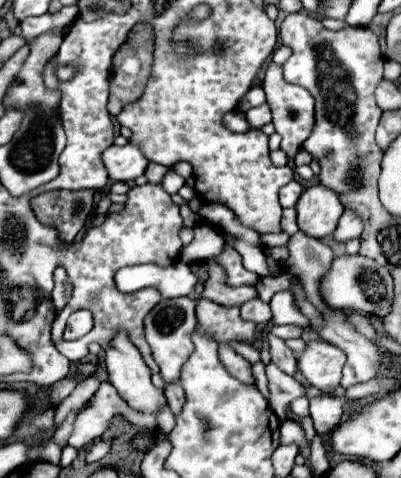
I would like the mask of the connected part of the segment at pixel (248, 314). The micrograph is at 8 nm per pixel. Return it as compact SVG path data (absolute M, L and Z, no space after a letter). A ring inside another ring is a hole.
M260 298L242 304L242 306L240 306L240 316L242 316L244 320L256 322L256 324L260 324L260 326L266 326L266 324L272 320L270 306L264 304Z

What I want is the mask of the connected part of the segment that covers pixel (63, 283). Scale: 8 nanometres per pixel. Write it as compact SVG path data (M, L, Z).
M56 268L54 272L54 290L52 290L52 302L56 306L56 310L60 312L66 302L70 300L70 292L72 292L72 284L64 272L64 268Z

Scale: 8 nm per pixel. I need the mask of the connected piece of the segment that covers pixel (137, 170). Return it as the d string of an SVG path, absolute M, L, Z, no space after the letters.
M130 140L126 146L110 146L102 154L102 160L110 178L120 180L120 182L136 180L140 174L144 174L148 166L148 160L144 158L142 150Z

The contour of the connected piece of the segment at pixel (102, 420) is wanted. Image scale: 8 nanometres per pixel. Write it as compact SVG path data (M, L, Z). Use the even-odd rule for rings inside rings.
M108 381L100 384L98 392L88 400L88 408L84 408L76 417L72 436L68 438L68 446L82 448L90 440L102 436L108 428L112 416L122 414L128 422L140 428L156 428L154 414L140 414L131 409L120 397L117 390Z

